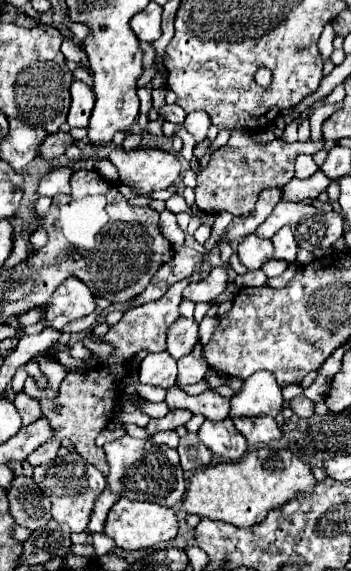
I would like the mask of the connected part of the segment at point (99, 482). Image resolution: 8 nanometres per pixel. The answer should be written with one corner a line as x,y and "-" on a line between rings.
70,452
64,458
54,458
34,468
34,482
40,486
44,496
52,502
52,518
60,524
68,524
72,532
86,532
88,520
96,498
106,488
104,474
88,464
78,452

